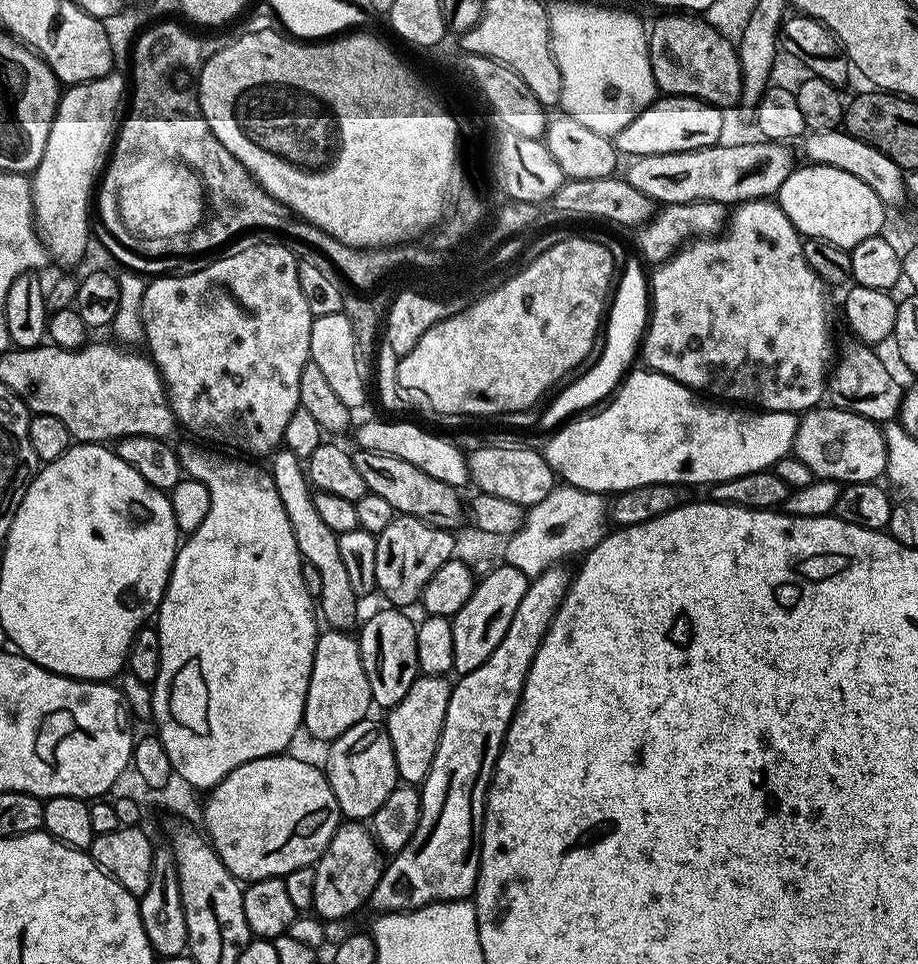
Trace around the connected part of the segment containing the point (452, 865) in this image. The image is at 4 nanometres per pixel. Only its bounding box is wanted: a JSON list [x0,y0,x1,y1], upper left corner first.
[370,564,572,913]

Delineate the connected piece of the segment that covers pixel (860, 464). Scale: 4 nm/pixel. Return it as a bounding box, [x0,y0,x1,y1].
[794,406,888,486]

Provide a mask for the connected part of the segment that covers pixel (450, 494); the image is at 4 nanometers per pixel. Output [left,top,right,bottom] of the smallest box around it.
[352,450,466,530]

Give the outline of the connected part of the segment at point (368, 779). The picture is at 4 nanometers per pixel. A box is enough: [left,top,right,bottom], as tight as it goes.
[326,718,400,822]

